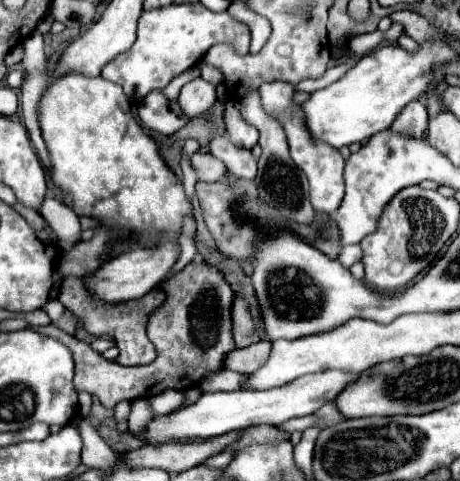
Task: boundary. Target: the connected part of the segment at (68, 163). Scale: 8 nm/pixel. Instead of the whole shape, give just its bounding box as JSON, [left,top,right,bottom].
[38,73,192,247]

